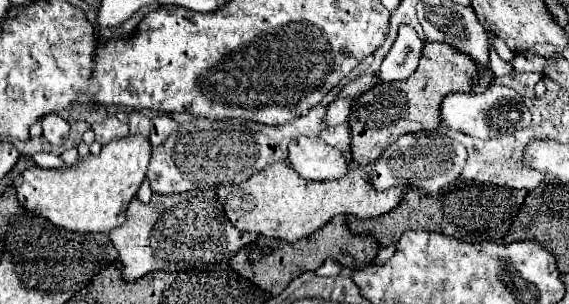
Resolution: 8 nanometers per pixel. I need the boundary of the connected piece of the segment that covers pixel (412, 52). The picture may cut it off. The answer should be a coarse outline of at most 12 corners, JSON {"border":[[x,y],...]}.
{"border":[[402,24],[378,70],[380,82],[406,80],[422,46],[414,28]]}

